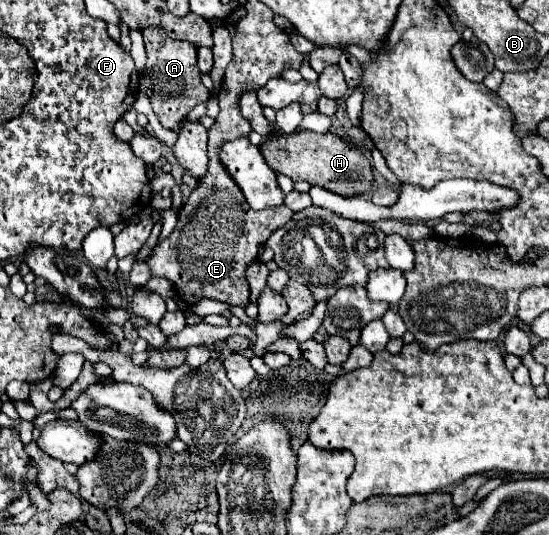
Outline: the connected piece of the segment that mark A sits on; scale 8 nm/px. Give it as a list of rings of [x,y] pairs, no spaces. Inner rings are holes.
[[[147,27],[141,31],[145,39],[147,65],[139,89],[149,95],[153,111],[163,127],[175,129],[177,123],[197,105],[209,99],[209,91],[201,83],[201,73],[197,67],[197,47],[189,41],[175,41],[165,35],[159,27]]]

